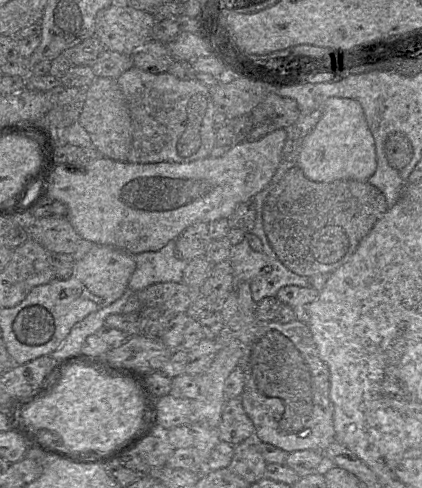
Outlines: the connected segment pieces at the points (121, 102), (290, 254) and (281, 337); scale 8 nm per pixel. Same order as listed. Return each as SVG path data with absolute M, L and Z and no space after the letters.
M96 77L86 88L86 98L78 122L89 134L99 155L116 161L127 160L132 143L132 122L126 100L116 79Z
M295 165L266 197L262 210L263 228L276 256L289 270L305 277L330 274L353 255L359 243L388 208L382 192L368 181L315 182L308 179Z
M306 321L259 322L253 340L244 346L238 367L244 374L240 400L254 424L254 439L288 453L324 451L335 441L329 370L319 357Z

